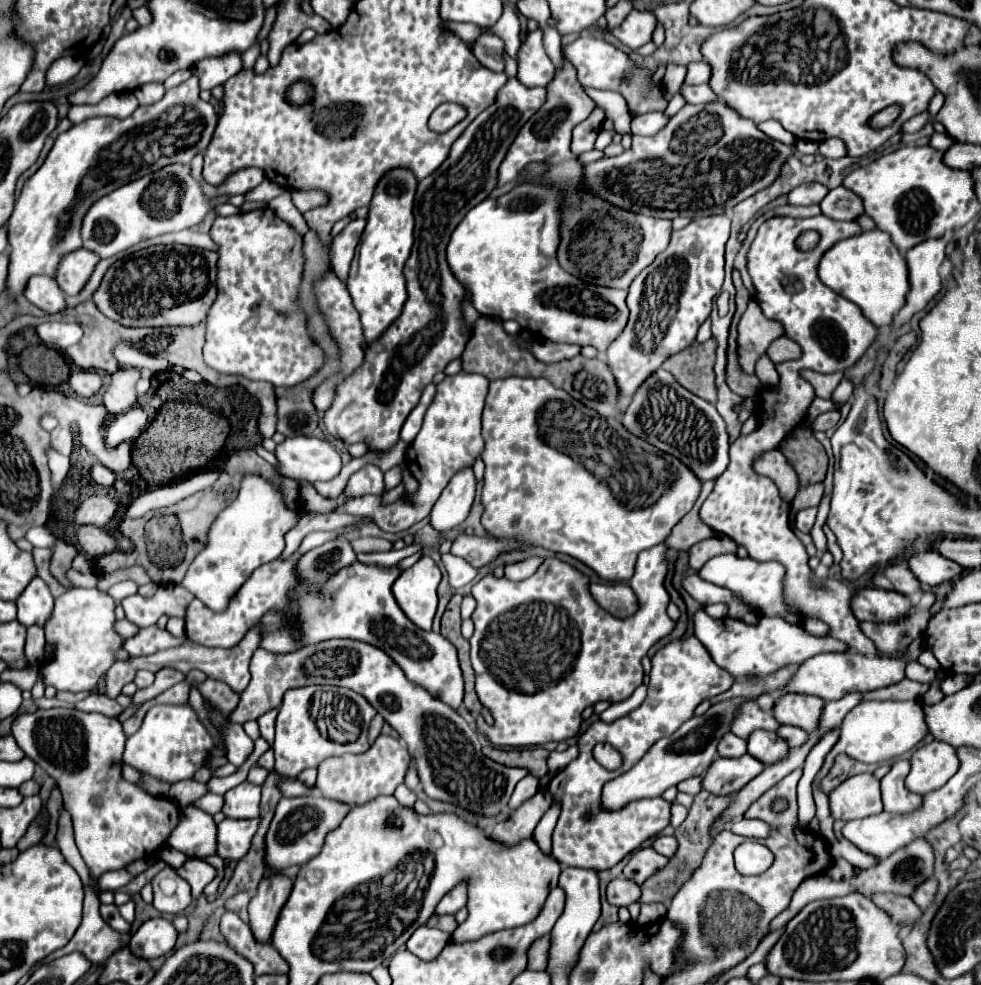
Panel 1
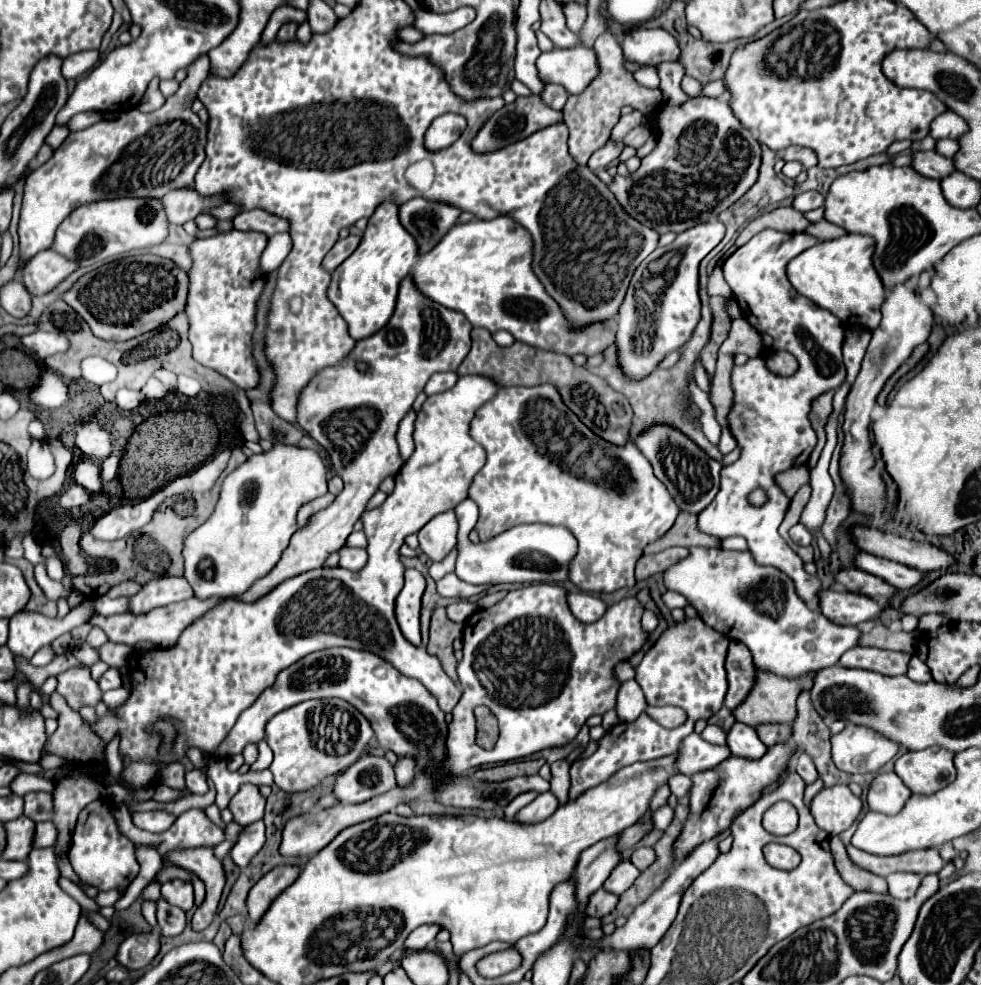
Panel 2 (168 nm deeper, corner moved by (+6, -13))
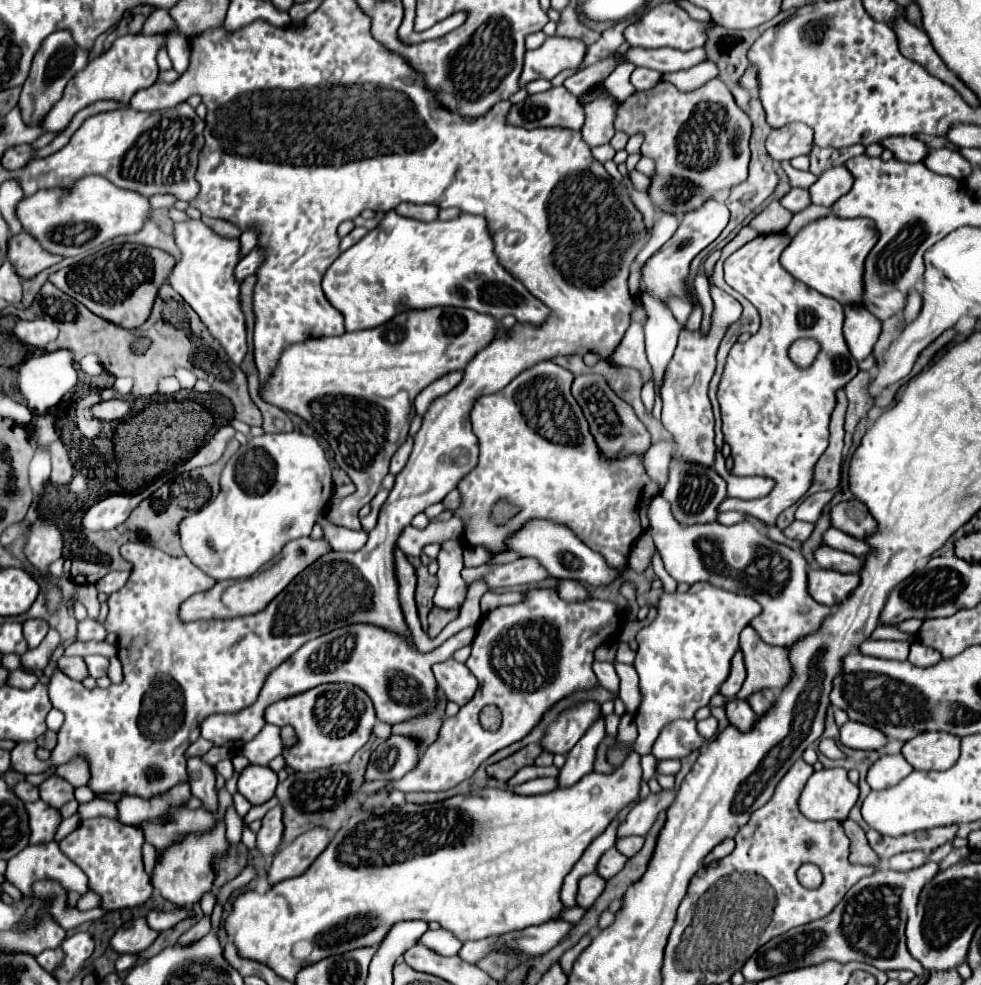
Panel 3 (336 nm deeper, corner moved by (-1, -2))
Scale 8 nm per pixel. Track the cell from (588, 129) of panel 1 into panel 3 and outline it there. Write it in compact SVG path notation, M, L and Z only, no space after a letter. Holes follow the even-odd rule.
M604 95L588 105L584 105L586 113L586 123L582 127L582 137L590 147L598 147L608 143L614 137L614 117L616 117L616 107L614 107L614 97Z

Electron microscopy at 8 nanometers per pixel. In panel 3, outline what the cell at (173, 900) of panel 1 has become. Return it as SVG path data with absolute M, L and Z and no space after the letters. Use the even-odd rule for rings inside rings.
M180 909L180 911L174 911L174 913L166 913L166 911L150 911L146 915L146 921L148 925L154 929L154 931L166 931L166 929L172 929L178 921L182 921L186 915L190 915L190 909Z

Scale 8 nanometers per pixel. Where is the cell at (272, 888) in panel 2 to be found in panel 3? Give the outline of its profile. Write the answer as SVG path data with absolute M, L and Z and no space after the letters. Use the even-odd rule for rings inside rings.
M310 829L308 833L296 837L274 857L274 863L268 871L270 885L290 879L292 875L302 875L316 861L316 857L328 847L328 843L330 835L326 829Z

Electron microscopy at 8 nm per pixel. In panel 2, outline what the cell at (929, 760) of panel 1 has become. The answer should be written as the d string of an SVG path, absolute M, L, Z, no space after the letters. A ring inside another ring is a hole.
M925 748L919 752L905 752L895 762L895 774L913 792L927 796L939 792L955 780L953 754L943 748Z

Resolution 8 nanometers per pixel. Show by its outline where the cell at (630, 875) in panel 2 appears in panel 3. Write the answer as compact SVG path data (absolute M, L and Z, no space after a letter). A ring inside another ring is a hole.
M612 847L612 849L608 849L608 851L598 859L596 873L598 873L602 879L610 879L612 875L616 875L616 873L624 867L626 861L628 861L628 859L626 859L622 853L618 853L616 847Z

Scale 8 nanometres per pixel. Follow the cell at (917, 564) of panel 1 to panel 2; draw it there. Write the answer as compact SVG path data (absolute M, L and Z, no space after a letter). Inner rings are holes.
M867 552L857 554L855 566L873 574L873 576L883 578L885 582L889 582L891 586L895 586L899 590L909 590L925 578L925 574L915 570L915 568L909 568L909 566L899 564L899 562L879 558L879 556L873 556L873 554L867 554Z

